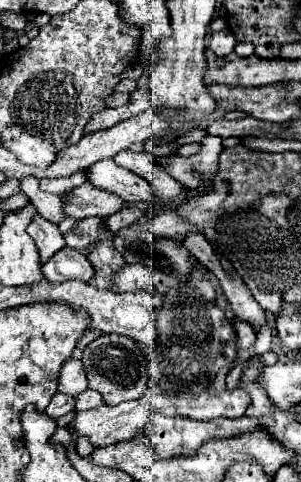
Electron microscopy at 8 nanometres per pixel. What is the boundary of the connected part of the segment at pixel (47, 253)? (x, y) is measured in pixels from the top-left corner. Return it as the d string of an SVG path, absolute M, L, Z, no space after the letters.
M34 216L32 224L26 228L26 232L32 236L32 240L38 246L40 264L46 264L58 250L62 250L66 246L64 236L58 232L58 226L44 220L42 216Z

